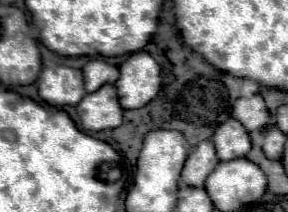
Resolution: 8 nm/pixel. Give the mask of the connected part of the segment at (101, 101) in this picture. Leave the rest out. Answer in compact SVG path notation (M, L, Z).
M103 85L95 93L87 93L75 107L85 131L103 131L121 125L123 109L119 107L115 87Z

